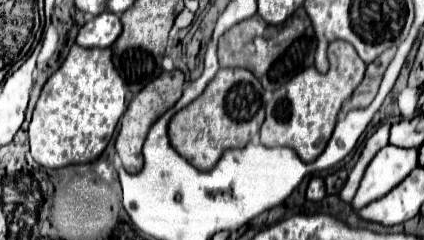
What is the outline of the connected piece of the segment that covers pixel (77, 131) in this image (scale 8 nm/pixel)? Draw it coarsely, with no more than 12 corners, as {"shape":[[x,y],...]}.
{"shape":[[74,44],[28,128],[44,168],[92,162],[127,109],[111,48]]}

